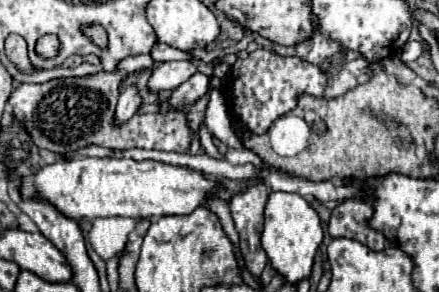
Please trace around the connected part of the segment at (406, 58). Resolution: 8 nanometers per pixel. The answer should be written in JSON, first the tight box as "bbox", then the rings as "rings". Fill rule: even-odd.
{"bbox":[400,42,422,62],"rings":[[[406,42],[402,52],[400,52],[400,60],[402,62],[414,62],[420,54],[422,54],[422,42]]]}

